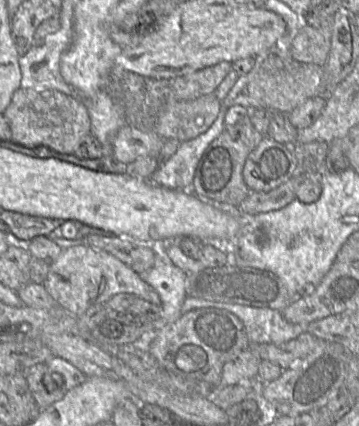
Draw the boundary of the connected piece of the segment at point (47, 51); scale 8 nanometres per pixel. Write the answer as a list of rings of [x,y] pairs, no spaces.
[[[60,29],[46,37],[42,46],[32,46],[30,50],[23,56],[19,57],[19,66],[21,70],[21,88],[35,89],[38,91],[43,90],[58,90],[64,94],[71,96],[78,96],[82,101],[86,102],[87,99],[81,96],[72,86],[67,84],[60,73],[60,58],[72,44],[73,34],[64,35],[60,34]]]

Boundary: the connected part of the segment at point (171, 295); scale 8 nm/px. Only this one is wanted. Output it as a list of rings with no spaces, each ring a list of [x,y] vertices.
[[[157,257],[154,266],[139,275],[160,296],[160,317],[152,321],[152,328],[159,333],[163,327],[175,322],[182,315],[187,274],[175,266],[168,257]]]

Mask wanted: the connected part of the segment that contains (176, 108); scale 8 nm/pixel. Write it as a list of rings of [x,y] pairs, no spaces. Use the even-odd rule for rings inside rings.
[[[213,93],[194,100],[178,101],[159,115],[154,132],[164,140],[177,139],[181,143],[194,139],[213,124],[220,103]]]

